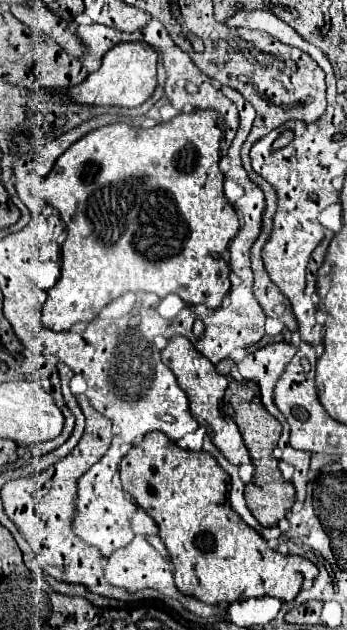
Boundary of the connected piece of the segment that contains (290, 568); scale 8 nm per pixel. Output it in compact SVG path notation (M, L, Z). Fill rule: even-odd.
M151 431L143 441L133 447L119 465L123 489L143 507L157 523L159 537L165 543L171 563L175 567L175 585L181 593L197 597L205 603L233 603L249 597L271 595L283 601L293 601L305 579L317 577L317 567L299 555L281 555L269 549L267 541L259 537L249 525L243 525L243 519L231 509L227 501L227 473L219 469L215 457L205 451L181 449L165 433Z

